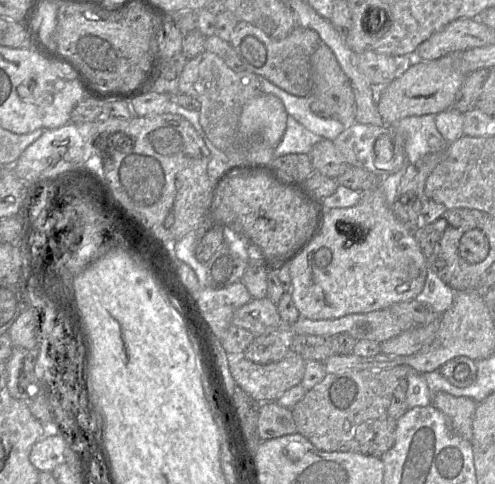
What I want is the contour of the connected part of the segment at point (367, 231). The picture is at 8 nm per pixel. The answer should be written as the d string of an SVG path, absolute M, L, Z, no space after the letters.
M381 188L361 193L360 202L353 207L322 211L313 238L289 266L291 296L301 317L331 320L350 314L388 309L394 304L416 299L424 288L427 259L414 233L395 217Z

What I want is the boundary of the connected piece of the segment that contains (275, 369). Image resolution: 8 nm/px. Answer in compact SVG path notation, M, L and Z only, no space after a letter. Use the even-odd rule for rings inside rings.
M290 352L278 362L254 363L243 356L233 357L231 374L236 383L257 403L276 401L285 391L299 385L306 361Z

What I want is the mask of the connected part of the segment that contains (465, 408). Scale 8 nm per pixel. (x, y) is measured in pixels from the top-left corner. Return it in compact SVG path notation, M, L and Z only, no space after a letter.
M446 392L433 396L432 404L447 418L451 430L458 436L472 441L473 420L478 403L469 397L455 397Z

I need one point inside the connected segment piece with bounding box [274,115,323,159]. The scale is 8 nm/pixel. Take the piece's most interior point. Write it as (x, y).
(297, 139)

